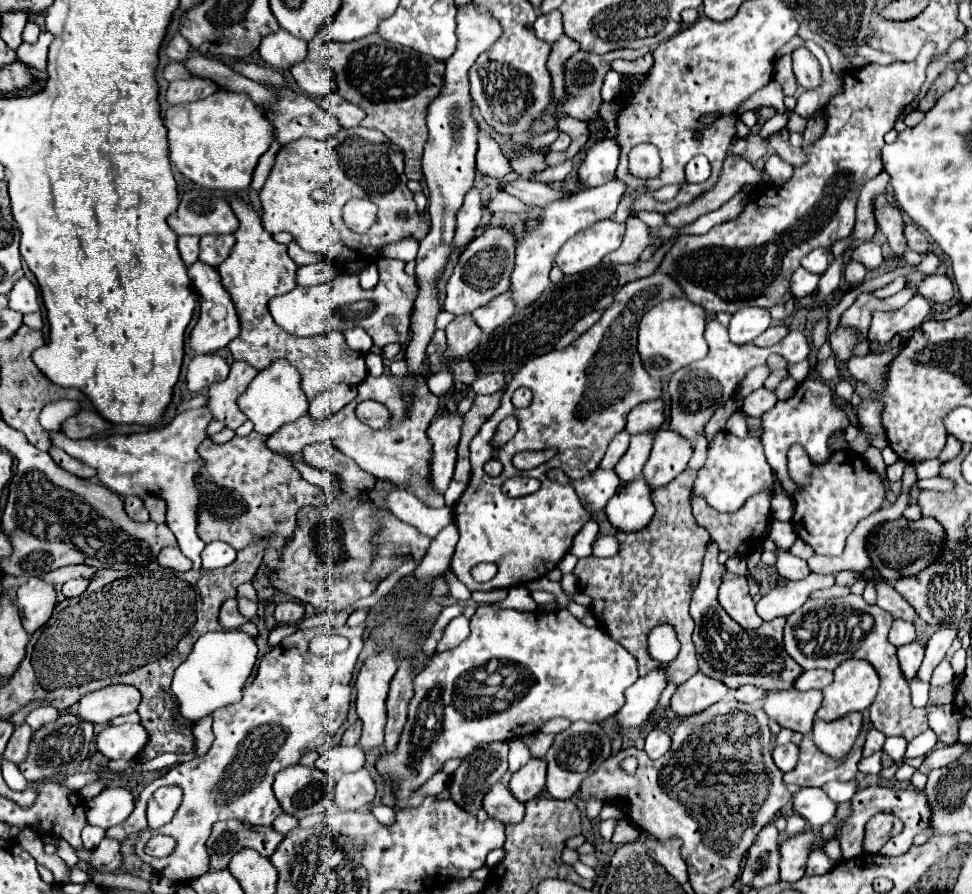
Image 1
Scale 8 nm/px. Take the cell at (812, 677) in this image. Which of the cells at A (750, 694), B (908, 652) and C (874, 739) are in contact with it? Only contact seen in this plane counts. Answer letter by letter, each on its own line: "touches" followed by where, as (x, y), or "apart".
A: apart
B: apart
C: apart

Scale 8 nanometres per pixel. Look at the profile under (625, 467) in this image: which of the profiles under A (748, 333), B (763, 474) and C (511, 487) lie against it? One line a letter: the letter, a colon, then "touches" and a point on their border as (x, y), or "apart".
A: apart
B: apart
C: apart

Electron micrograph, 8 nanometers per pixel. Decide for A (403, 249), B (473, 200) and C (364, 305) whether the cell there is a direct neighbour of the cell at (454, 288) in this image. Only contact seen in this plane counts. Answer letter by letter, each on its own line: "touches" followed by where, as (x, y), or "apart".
A: apart
B: touches (471, 240)
C: apart

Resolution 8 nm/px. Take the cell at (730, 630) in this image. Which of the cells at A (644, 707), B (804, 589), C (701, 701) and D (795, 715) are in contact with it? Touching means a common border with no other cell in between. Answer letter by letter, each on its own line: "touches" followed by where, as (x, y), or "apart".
A: apart
B: touches (775, 617)
C: touches (716, 679)
D: touches (781, 689)

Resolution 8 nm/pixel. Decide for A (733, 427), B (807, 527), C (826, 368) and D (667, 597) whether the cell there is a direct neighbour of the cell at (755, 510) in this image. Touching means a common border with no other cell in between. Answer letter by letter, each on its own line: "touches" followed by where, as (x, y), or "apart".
A: apart
B: apart
C: apart
D: touches (697, 521)

